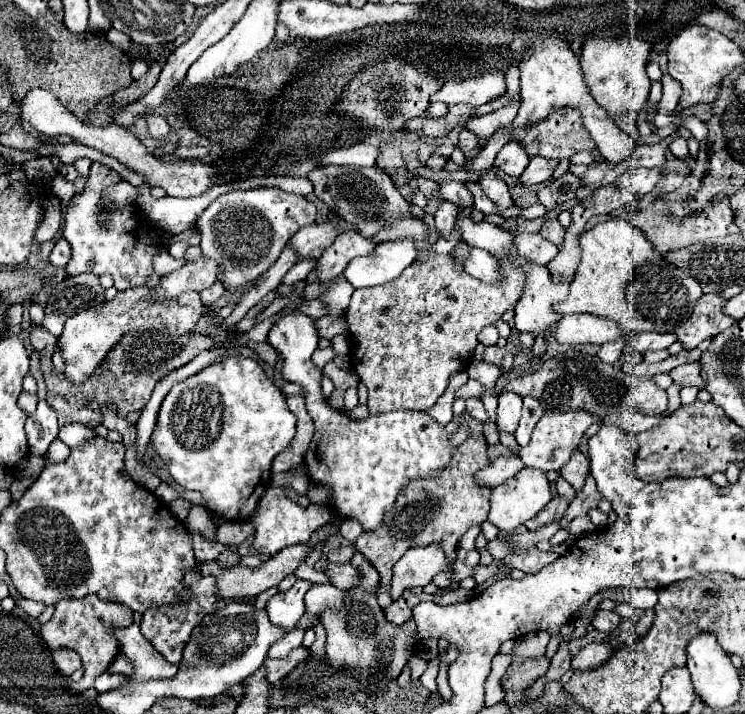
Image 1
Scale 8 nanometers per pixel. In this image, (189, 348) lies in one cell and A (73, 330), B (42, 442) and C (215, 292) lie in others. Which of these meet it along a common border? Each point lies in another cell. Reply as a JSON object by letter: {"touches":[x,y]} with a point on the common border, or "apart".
{"A":{"touches":[117,342]},"B":{"touches":[54,410]},"C":"apart"}

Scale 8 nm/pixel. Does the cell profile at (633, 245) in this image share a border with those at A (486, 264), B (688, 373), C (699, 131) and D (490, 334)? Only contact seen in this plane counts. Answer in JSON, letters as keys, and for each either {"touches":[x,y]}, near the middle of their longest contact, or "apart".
{"A":"apart","B":"apart","C":"apart","D":"apart"}

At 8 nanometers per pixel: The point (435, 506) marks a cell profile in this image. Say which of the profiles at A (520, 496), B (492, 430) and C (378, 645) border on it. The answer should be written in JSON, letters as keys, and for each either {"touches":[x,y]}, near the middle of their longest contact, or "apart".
{"A":{"touches":[489,503]},"B":{"touches":[486,440]},"C":{"touches":[378,574]}}

